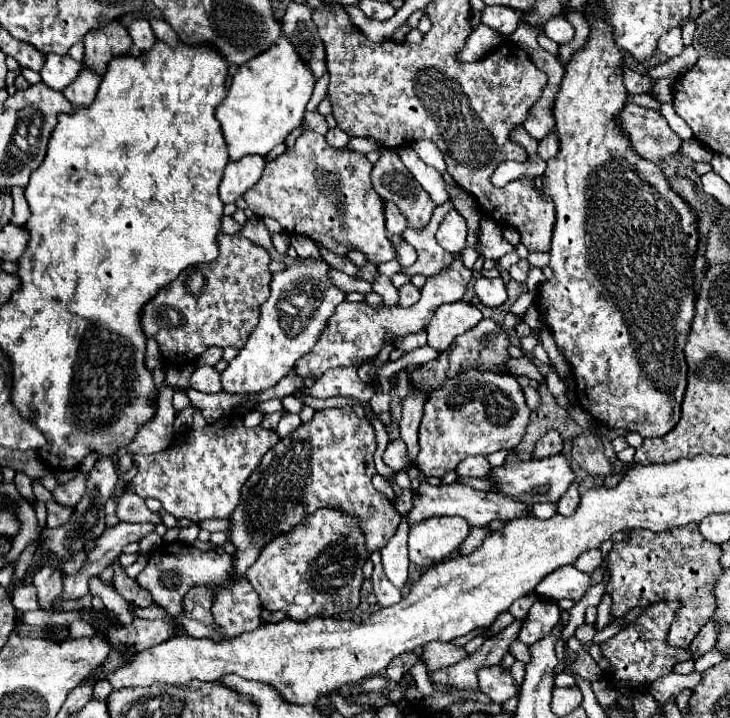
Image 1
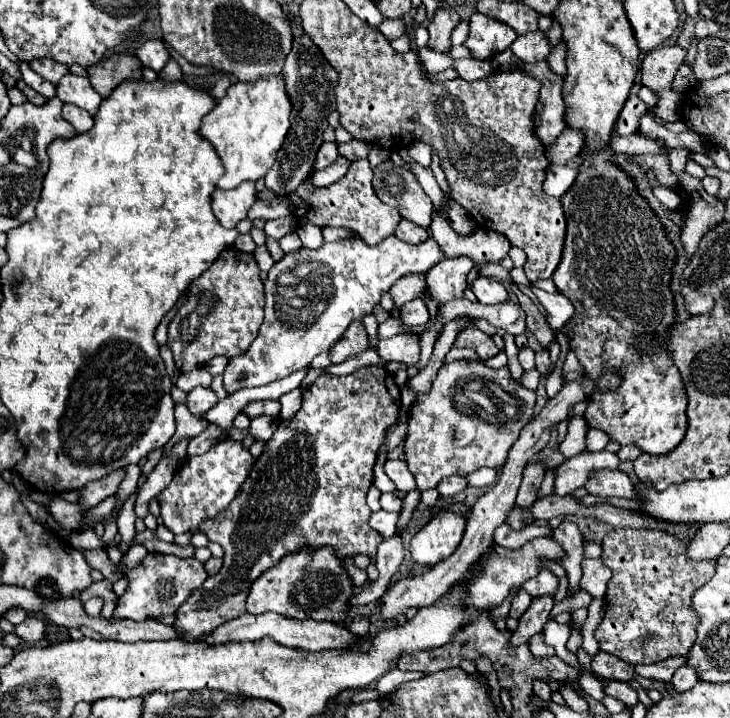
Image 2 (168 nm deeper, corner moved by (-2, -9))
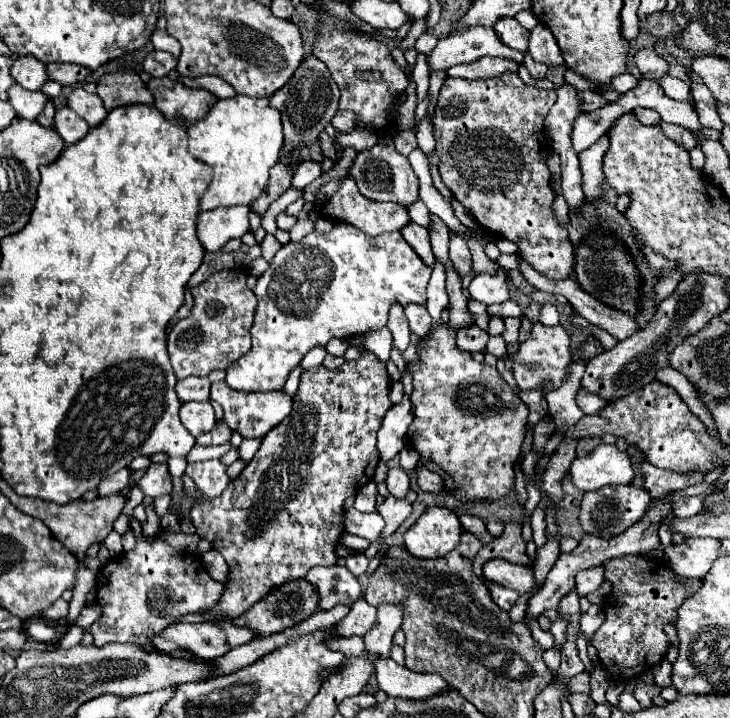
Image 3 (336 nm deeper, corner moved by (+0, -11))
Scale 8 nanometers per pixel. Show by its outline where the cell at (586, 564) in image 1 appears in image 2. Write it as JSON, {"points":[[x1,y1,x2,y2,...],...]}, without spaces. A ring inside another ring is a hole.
{"points":[[601,558,597,560,583,560,583,576,581,576,581,588,587,590,593,598,603,598,607,590,607,582,611,578,611,570,603,564]]}

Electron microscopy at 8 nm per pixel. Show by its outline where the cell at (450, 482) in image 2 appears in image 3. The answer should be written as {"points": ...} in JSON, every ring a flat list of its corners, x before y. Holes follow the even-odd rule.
{"points":[[417,468,417,484,423,492,441,492,443,490,443,478,437,472,431,472,427,468]]}

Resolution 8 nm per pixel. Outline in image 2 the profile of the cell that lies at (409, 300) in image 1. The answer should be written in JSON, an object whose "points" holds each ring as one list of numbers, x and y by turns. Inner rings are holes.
{"points":[[413,298,407,304,403,304,401,310,399,310,399,316,407,326,427,324,427,320,431,318,429,310,427,310,427,306,425,306,425,302,421,298]]}

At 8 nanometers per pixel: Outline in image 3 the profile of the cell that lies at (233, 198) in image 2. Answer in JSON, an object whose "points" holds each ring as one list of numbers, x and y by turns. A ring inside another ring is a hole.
{"points":[[217,208,197,216,197,238,205,252,219,252,229,240,241,238,249,230,249,208]]}

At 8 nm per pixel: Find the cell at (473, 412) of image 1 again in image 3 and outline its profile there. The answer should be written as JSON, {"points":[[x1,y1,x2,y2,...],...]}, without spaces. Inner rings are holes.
{"points":[[447,324,435,328,429,340,419,340,417,354,419,360,407,364,413,378,413,422,409,426,407,440,421,454,419,466,423,466,425,460,431,460,451,476,455,482,453,496,461,504,477,500,495,502,505,498,515,486,515,460,521,454,521,444,525,440,527,406,513,394,513,388,499,376,497,368,475,362,469,352,457,348,455,332,449,330]]}

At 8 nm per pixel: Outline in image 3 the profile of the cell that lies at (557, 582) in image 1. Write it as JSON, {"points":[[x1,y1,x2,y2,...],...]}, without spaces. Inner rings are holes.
{"points":[[501,558,497,560,487,560,483,564,483,576,495,584,507,586,517,590,519,594,531,592,535,588,535,578,533,570,527,566,517,566,511,562,505,562]]}

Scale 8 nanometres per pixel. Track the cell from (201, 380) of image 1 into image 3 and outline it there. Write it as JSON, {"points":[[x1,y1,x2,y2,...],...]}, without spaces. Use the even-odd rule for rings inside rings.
{"points":[[185,402,181,406,181,422,191,432,191,436,213,430,215,414,211,402]]}

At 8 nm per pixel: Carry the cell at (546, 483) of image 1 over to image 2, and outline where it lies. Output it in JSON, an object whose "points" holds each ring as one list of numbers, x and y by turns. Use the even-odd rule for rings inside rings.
{"points":[[581,452,573,458,567,458,563,464,555,468,555,488,553,494,557,496,569,496,577,488,583,488,587,482,587,474,591,470,611,468,615,470,619,466,619,458,613,452]]}

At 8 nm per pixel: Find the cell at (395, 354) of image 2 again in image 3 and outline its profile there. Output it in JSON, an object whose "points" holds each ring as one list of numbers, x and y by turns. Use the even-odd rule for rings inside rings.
{"points":[[363,352,361,358,345,362,335,370,327,370,325,366,305,370,297,394,293,396,291,416,261,440,255,458,243,468,237,480,217,496,217,500,205,500,205,504,193,508,191,520,197,534,209,540,231,568,223,598,207,612,207,616,217,620,217,616,227,614,233,620,261,600,273,586,303,578,313,566,329,566,337,562,335,546,345,532,343,504,349,496,355,496,361,486,373,480,379,462,375,442,381,420,393,406,389,400,389,388,391,382,385,364,371,352]]}

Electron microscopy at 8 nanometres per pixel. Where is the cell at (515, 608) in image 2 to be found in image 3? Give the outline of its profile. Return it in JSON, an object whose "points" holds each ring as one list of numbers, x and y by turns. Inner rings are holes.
{"points":[[485,580,485,584,487,584,487,588,489,588,491,596,493,596,493,602,497,606,501,606,503,610,511,610,511,606,515,604,515,600,517,600,519,594,513,592,513,590,509,590,509,588,505,588,505,586,499,586,495,582,489,582,489,580]]}

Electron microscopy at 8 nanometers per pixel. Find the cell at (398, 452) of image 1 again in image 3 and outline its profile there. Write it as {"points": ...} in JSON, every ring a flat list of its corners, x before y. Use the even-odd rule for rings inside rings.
{"points":[[391,468,389,474,387,474,385,484,387,484,389,494,395,496,395,498,405,498,407,492,409,492,409,476,401,468]]}

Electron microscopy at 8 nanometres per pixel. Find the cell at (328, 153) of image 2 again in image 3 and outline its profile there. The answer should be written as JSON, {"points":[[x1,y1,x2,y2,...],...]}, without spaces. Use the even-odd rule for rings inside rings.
{"points":[[301,162,293,174,293,180,291,180,291,188,295,190,303,190,307,188,315,178,321,176,321,164,317,162]]}

